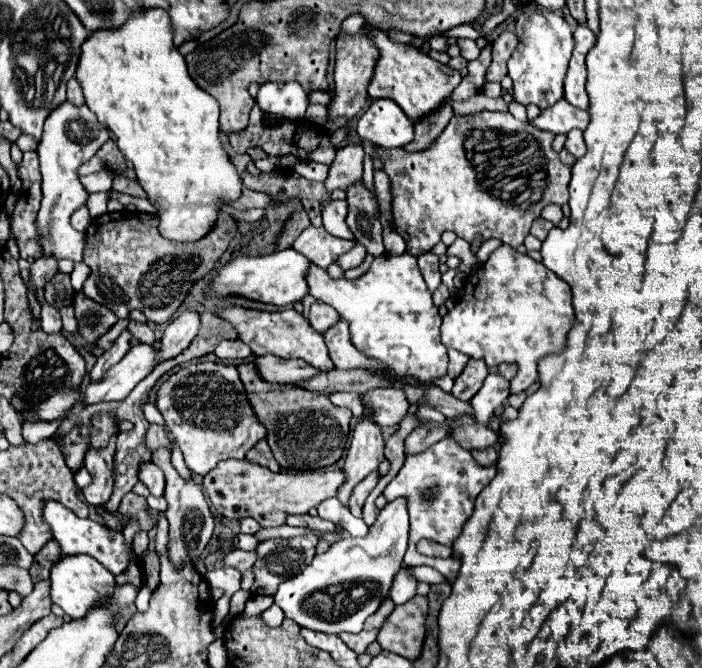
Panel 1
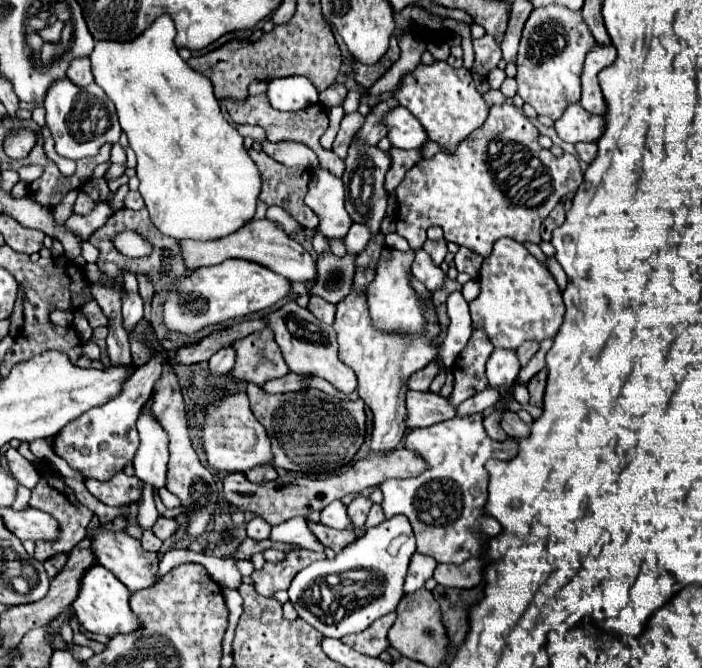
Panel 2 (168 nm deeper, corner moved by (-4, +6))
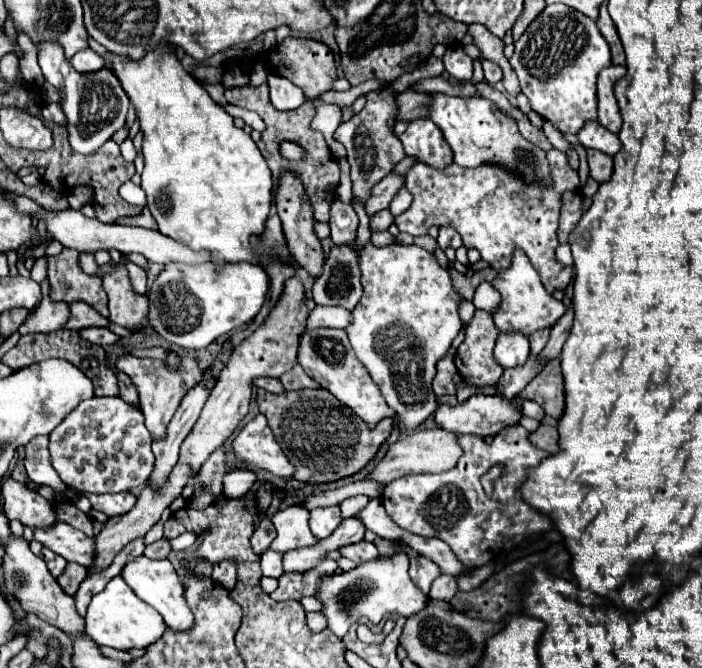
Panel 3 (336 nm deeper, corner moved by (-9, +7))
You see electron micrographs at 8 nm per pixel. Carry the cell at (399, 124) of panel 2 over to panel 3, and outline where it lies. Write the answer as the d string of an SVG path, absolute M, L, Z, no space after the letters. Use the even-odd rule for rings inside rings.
M418 119L408 125L408 129L400 135L404 145L404 153L414 157L420 163L426 163L434 169L444 169L452 165L452 153L442 137L442 131L430 119Z

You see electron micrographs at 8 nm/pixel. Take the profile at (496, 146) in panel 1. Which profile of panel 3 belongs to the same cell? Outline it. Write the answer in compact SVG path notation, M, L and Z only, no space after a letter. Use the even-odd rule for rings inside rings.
M550 149L548 161L554 179L552 187L540 187L536 183L524 185L514 175L496 165L464 169L452 163L446 169L432 169L424 163L418 163L406 173L406 187L414 201L404 213L396 217L396 227L402 233L410 233L414 237L426 235L432 225L454 227L462 235L464 245L478 249L482 259L488 261L496 271L510 267L514 249L522 249L538 271L544 289L548 293L554 293L556 289L564 291L574 271L556 259L560 197L564 191L576 189L580 181L578 173L568 165L566 153Z

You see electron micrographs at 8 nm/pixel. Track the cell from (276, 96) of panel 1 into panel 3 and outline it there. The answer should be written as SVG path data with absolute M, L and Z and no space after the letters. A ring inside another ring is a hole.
M268 75L268 87L270 87L270 101L280 111L292 111L298 109L306 97L302 89L298 89L294 83L290 83L286 77Z

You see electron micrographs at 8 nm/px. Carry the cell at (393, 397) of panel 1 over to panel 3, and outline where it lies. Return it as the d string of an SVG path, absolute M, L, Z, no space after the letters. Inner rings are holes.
M474 395L466 403L458 405L438 405L436 409L436 425L446 429L446 431L456 431L456 433L474 433L480 437L494 437L506 427L518 425L522 419L522 409L504 397L488 397L488 395Z

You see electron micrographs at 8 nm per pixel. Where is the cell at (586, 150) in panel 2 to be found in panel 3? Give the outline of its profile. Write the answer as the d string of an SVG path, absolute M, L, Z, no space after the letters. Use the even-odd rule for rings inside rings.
M588 149L588 165L590 165L590 177L598 183L610 181L614 173L614 159L602 151Z

